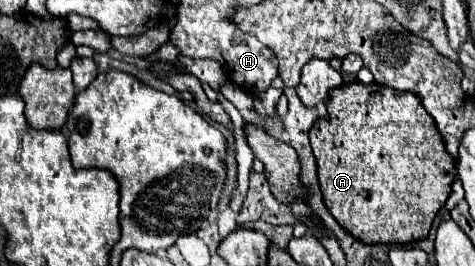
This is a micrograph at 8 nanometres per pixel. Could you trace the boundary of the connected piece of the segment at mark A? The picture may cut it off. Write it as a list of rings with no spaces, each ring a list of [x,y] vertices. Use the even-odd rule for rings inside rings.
[[[349,82],[349,84],[341,84],[339,88],[331,90],[329,94],[329,102],[327,102],[327,114],[323,118],[319,118],[311,130],[309,130],[309,140],[311,140],[311,148],[317,160],[317,178],[319,178],[319,186],[321,186],[321,194],[325,200],[325,206],[329,208],[331,216],[351,234],[355,236],[359,242],[363,244],[407,244],[413,240],[421,240],[427,238],[431,222],[435,218],[435,214],[439,212],[439,208],[445,204],[449,192],[451,192],[451,182],[455,180],[455,160],[451,158],[451,154],[445,150],[443,138],[433,122],[433,118],[429,116],[429,112],[423,108],[421,100],[411,94],[411,92],[397,92],[393,88],[385,88],[379,84],[359,84]]]

